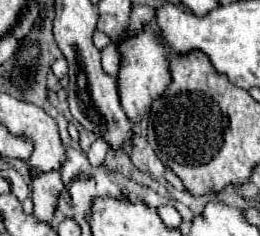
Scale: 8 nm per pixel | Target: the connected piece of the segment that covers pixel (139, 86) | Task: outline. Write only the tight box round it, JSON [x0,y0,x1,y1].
[118,26,170,120]

